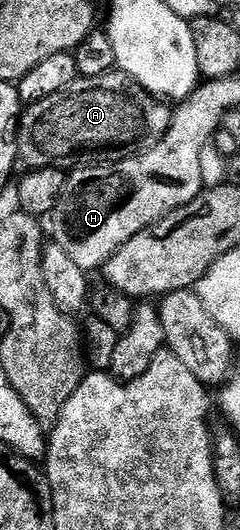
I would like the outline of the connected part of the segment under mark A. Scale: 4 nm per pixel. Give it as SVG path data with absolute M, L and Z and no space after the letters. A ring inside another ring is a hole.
M122 71L79 77L65 91L57 91L49 99L32 101L22 110L18 164L27 171L74 171L133 157L144 149L152 149L167 134L173 123L170 108L166 100L154 97Z

